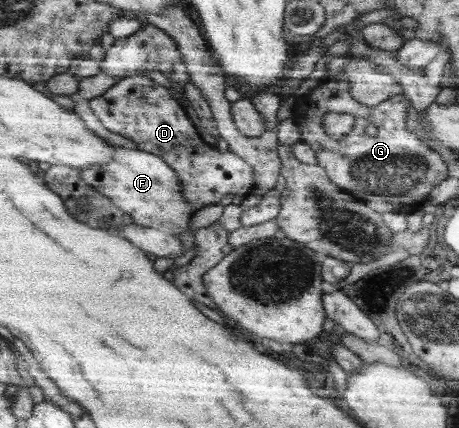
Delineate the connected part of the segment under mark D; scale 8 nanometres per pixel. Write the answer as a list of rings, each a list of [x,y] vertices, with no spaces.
[[[133,75],[122,78],[108,91],[92,98],[88,105],[90,105],[90,109],[106,129],[118,133],[118,135],[122,135],[126,139],[131,139],[139,150],[153,153],[168,162],[176,171],[178,178],[181,179],[182,186],[185,187],[186,202],[190,201],[189,205],[193,206],[195,211],[204,209],[206,205],[219,203],[220,199],[223,199],[224,195],[228,195],[228,193],[241,197],[252,193],[255,183],[253,166],[250,166],[244,158],[238,157],[236,153],[229,150],[220,152],[208,147],[202,141],[202,137],[196,133],[194,125],[190,123],[190,119],[186,117],[182,107],[172,99],[168,89],[157,84],[148,76]]]

